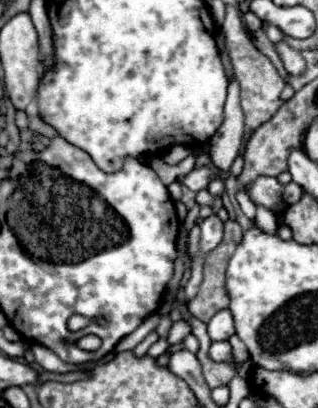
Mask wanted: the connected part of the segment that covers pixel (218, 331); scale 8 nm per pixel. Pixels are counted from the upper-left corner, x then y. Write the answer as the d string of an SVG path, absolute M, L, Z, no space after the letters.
M219 310L219 312L209 320L207 332L209 332L209 338L211 338L213 342L229 340L229 336L235 334L231 312L229 312L229 310Z

